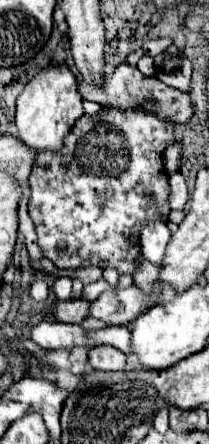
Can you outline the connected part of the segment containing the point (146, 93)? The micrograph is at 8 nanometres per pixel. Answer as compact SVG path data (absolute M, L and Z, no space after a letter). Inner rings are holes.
M123 62L115 68L115 72L111 76L103 76L103 84L101 86L91 86L87 84L83 78L77 82L79 94L85 100L97 102L101 106L115 106L115 108L133 108L133 106L141 106L149 108L151 112L157 112L159 116L165 116L167 120L175 120L175 122L187 122L193 116L193 108L191 108L191 98L187 92L181 92L177 88L171 88L167 84L161 84L157 78L153 76L143 76L135 66Z

